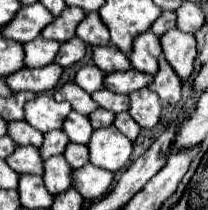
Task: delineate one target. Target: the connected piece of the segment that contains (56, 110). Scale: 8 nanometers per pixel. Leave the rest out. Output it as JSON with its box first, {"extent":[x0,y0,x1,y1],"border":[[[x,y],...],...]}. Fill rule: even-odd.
{"extent":[25,93,71,133],"border":[[[39,93],[35,99],[25,103],[25,121],[39,129],[41,133],[51,131],[51,129],[61,129],[63,119],[71,111],[71,105],[67,101],[57,103],[53,95],[49,93]]]}

